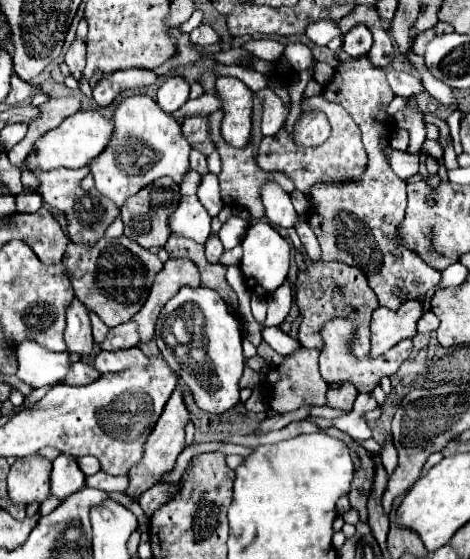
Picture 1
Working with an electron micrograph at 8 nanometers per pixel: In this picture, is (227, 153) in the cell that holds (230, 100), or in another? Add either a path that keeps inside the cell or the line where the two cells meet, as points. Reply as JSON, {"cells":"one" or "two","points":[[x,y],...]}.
{"cells":"two","points":[[221,110],[223,112],[220,128],[222,140],[239,149],[244,149],[251,143]]}

